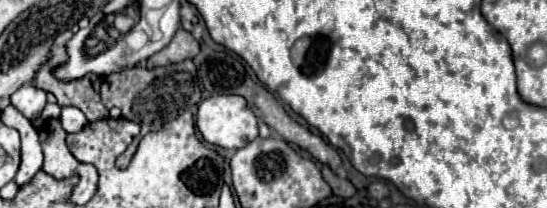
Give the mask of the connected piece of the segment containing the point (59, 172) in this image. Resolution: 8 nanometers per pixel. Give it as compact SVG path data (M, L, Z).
M57 119L45 121L43 127L39 129L43 153L45 153L45 163L43 171L55 179L67 179L77 173L79 161L71 155L65 137L67 133L63 131L61 123Z

